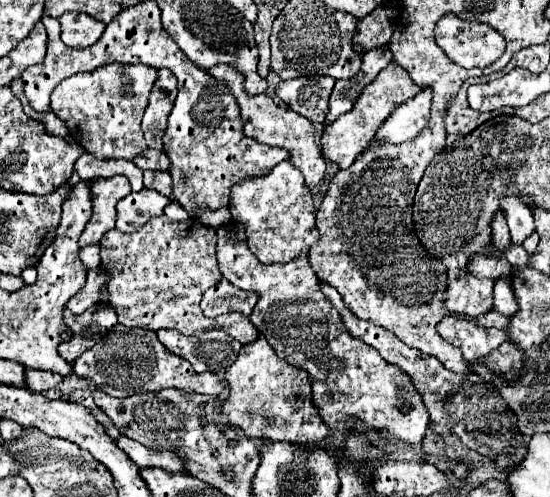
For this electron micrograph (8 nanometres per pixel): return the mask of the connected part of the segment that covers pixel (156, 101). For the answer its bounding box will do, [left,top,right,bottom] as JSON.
[141,68,177,150]

